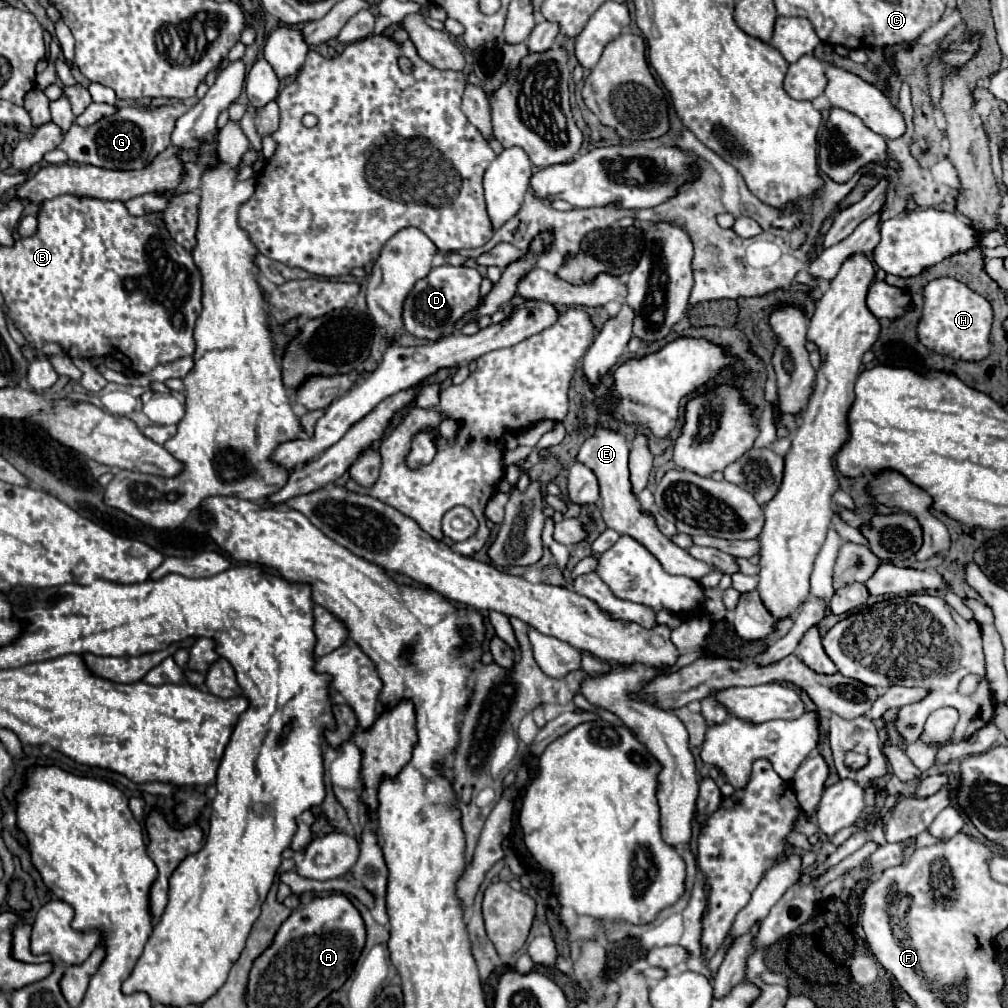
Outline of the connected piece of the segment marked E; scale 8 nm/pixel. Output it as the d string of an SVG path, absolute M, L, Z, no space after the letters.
M599 425L595 429L595 433L585 439L583 447L579 449L579 455L577 459L581 463L585 463L599 479L599 485L601 485L601 515L603 515L603 521L609 529L615 529L617 533L621 535L629 535L633 539L637 539L639 543L643 543L657 559L659 563L663 565L663 569L671 575L685 575L689 579L695 579L695 581L701 581L707 573L711 571L717 571L715 565L709 565L709 563L703 563L703 561L697 561L693 559L685 549L677 547L669 537L665 537L657 525L655 525L655 519L649 515L649 513L641 513L639 511L639 501L637 501L637 495L633 495L631 491L631 481L629 481L629 469L627 469L627 461L629 461L629 445L623 437L623 433L611 425Z

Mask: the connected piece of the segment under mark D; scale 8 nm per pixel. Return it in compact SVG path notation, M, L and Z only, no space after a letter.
M443 265L443 267L431 269L427 277L423 277L415 283L413 291L405 299L405 305L403 305L405 329L411 335L415 335L417 339L427 339L427 341L439 341L439 339L451 335L455 329L455 323L467 311L477 307L477 303L481 299L479 285L481 285L481 275L473 267Z

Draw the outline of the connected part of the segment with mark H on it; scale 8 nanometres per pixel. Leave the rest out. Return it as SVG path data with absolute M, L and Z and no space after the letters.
M941 277L923 289L923 313L917 323L919 341L941 355L951 355L963 361L983 361L991 351L991 303L979 293L971 291L965 283L951 277Z

